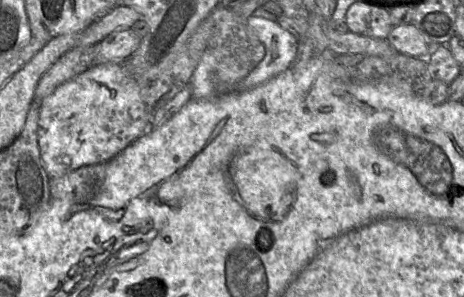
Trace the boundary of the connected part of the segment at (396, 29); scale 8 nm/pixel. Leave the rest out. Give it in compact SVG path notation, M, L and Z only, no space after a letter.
M413 24L394 26L387 40L397 52L417 58L427 58L433 48Z

